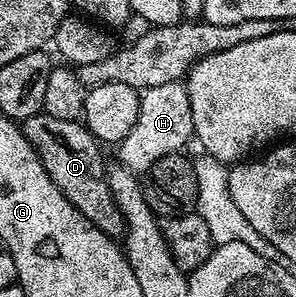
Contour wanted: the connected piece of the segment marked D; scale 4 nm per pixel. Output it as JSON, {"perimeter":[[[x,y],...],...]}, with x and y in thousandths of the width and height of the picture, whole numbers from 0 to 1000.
{"perimeter":[[[139,374],[84,401],[68,424],[81,461],[118,495],[135,545],[145,549],[145,569],[169,589],[172,613],[209,643],[209,657],[277,710],[328,771],[372,801],[409,801],[426,778],[419,737],[368,636],[341,492],[280,411],[193,401]]]}

